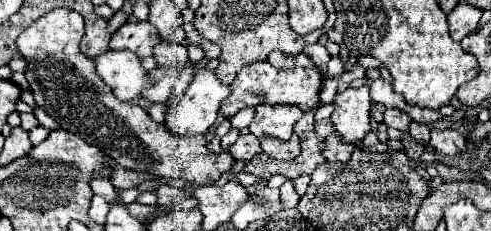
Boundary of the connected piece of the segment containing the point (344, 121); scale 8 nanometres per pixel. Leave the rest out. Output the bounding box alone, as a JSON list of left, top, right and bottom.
[330,85,370,143]

